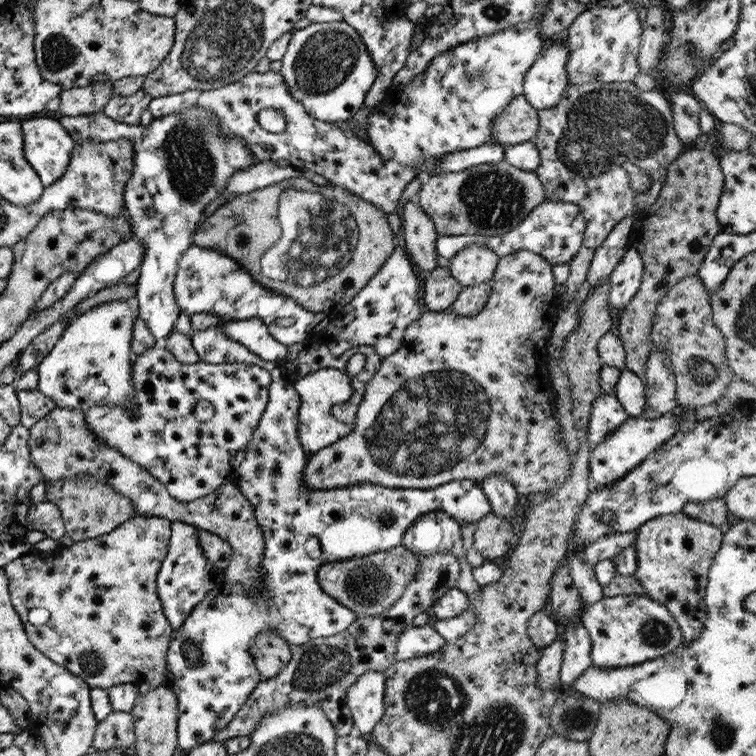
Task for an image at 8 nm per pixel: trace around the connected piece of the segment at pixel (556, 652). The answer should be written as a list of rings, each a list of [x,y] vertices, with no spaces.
[[[561,629],[556,641],[541,649],[541,655],[537,662],[537,670],[539,671],[537,685],[542,690],[561,688],[559,674],[563,661],[564,642],[566,642],[566,637]]]

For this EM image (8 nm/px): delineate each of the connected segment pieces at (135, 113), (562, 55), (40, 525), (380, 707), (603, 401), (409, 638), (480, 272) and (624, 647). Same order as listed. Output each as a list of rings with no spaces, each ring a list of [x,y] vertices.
[[[144,89],[130,96],[114,95],[103,108],[103,113],[118,122],[126,124],[140,124],[141,114],[148,108],[153,96]]]
[[[566,37],[550,39],[526,73],[523,94],[536,110],[556,106],[566,92],[567,46]]]
[[[50,502],[33,504],[28,511],[28,520],[34,530],[40,530],[54,540],[58,541],[65,535],[65,524],[60,509]]]
[[[371,670],[348,687],[347,705],[357,734],[370,734],[384,716],[385,675],[379,670]]]
[[[613,394],[599,395],[592,404],[587,428],[591,450],[600,442],[605,441],[616,428],[620,428],[630,418]]]
[[[430,624],[411,626],[398,635],[396,661],[418,658],[440,650],[448,644]]]
[[[474,243],[459,250],[449,261],[452,276],[465,287],[492,281],[499,256],[491,248]]]
[[[648,594],[616,595],[613,597],[601,598],[592,606],[585,607],[584,612],[582,613],[581,623],[587,628],[587,631],[589,632],[588,636],[590,636],[591,640],[592,665],[598,667],[599,669],[636,666],[639,665],[641,662],[651,661],[652,659],[670,654],[683,643],[682,631],[680,630],[679,624],[676,622],[676,619],[672,616],[672,613],[664,605],[661,605],[660,603],[656,602],[652,597],[648,596]]]

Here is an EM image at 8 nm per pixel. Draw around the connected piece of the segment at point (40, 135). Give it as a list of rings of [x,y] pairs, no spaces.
[[[31,116],[26,122],[21,122],[21,129],[24,141],[24,159],[36,171],[45,187],[54,184],[68,168],[70,154],[75,147],[74,140],[70,138],[70,134],[60,124],[60,121],[52,117]]]

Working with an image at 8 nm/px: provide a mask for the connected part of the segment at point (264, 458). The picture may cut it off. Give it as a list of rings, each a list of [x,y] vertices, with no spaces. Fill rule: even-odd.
[[[224,322],[195,331],[191,336],[200,361],[257,365],[272,378],[266,410],[232,478],[240,493],[253,506],[264,537],[264,552],[259,566],[265,589],[259,595],[249,595],[240,583],[222,581],[206,593],[184,624],[172,632],[166,655],[165,685],[176,694],[179,706],[177,746],[184,751],[207,743],[213,734],[224,729],[250,696],[256,683],[261,681],[261,674],[250,654],[251,644],[260,633],[276,629],[284,641],[300,646],[314,638],[339,634],[357,619],[357,614],[321,589],[318,572],[323,564],[400,546],[404,533],[414,521],[432,511],[441,510],[454,517],[460,525],[480,522],[491,513],[482,487],[472,479],[447,482],[425,490],[384,487],[374,483],[358,483],[338,489],[308,489],[301,482],[309,454],[298,438],[300,396],[294,382],[280,372],[277,361],[266,361],[237,340],[232,340],[223,331],[223,325]],[[312,536],[316,536],[320,543],[319,558],[311,558],[304,548],[306,540]],[[188,641],[200,648],[201,667],[184,666],[181,648]]]

